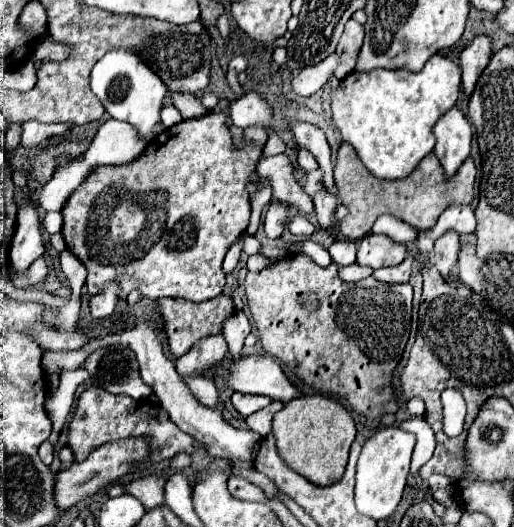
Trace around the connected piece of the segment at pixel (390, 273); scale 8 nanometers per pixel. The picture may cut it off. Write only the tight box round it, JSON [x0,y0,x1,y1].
[373,258,411,284]

